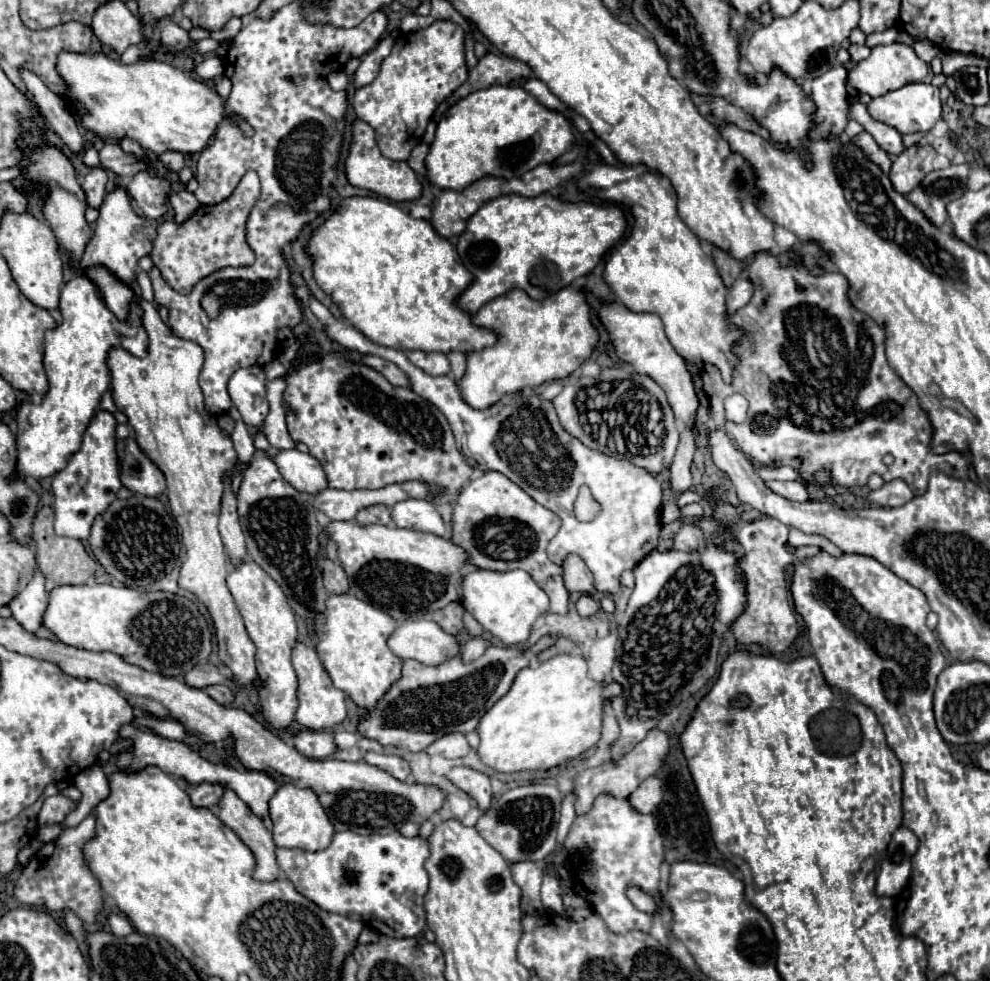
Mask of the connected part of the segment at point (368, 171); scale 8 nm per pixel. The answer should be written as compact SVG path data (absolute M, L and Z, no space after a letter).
M355 119L351 125L351 135L353 135L353 141L349 145L349 155L345 159L345 175L353 187L373 191L391 201L413 201L421 195L421 183L417 181L417 175L413 173L413 169L405 161L391 161L381 155L375 143L375 131L371 129L371 125L367 125L361 119Z

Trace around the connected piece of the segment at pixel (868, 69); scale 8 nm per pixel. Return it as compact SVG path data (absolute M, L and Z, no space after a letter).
M893 43L893 45L879 45L879 47L873 47L871 49L871 55L857 63L851 71L849 71L849 85L853 89L857 89L859 93L865 93L869 97L881 97L889 91L895 91L895 89L901 89L903 85L907 83L917 83L917 81L923 81L927 77L927 71L929 71L929 65L925 61L921 61L913 47L909 45L903 45L903 43Z

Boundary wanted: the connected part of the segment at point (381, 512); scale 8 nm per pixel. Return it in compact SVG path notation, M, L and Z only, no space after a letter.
M371 505L365 507L357 513L357 523L381 523L381 525L391 525L391 515L389 515L389 507L385 505Z

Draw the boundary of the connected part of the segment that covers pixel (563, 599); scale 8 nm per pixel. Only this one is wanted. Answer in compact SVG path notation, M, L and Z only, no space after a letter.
M557 575L557 579L547 579L543 583L543 591L549 597L549 611L551 613L567 613L567 599L569 599L569 591L565 591L563 579Z

